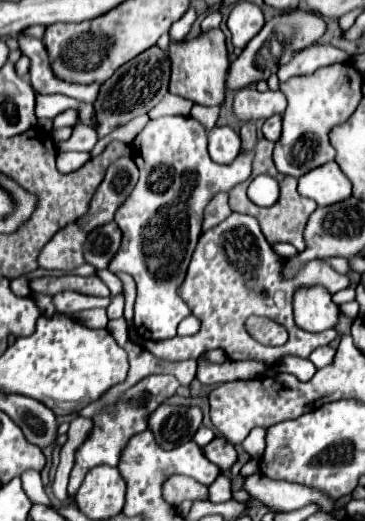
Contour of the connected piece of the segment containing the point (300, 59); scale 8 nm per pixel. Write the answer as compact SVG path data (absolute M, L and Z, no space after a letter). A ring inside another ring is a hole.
M313 45L305 47L305 51L297 51L293 59L277 69L279 81L287 81L293 75L309 75L317 71L319 67L333 65L333 63L345 63L349 55L337 47L331 45Z

